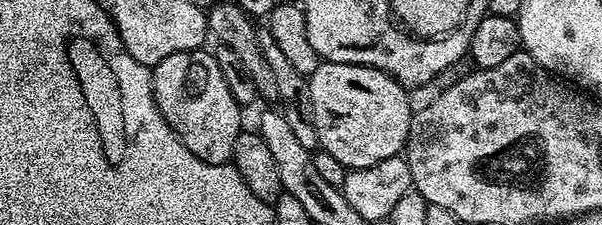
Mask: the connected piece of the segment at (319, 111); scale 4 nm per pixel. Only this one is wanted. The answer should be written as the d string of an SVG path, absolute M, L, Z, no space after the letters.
M319 60L316 71L308 75L312 95L312 115L316 115L318 144L332 159L336 159L347 170L372 167L383 159L392 159L405 150L410 134L410 97L407 86L401 85L395 77L376 67L364 67L352 63L332 63Z

